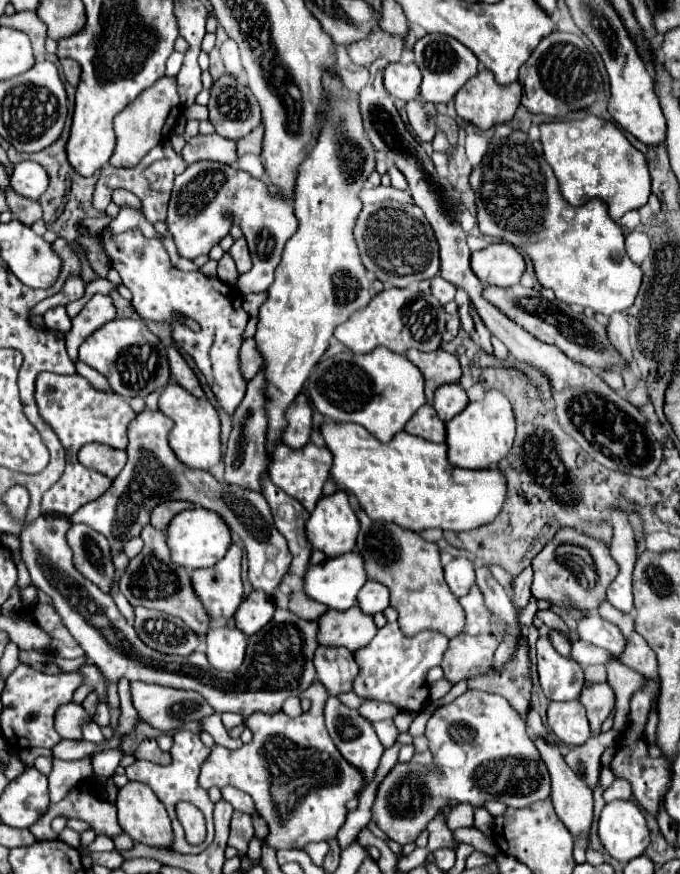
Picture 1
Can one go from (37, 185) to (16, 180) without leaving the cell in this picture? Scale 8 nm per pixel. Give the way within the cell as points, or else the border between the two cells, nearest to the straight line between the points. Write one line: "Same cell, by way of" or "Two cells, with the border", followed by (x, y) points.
Same cell, by way of (26, 181)

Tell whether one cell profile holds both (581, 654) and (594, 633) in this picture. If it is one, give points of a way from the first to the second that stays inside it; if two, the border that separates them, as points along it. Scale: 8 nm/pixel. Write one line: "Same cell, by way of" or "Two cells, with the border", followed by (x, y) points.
Two cells, with the border (578, 640), (586, 641), (587, 643), (592, 643), (602, 648), (607, 648), (614, 655), (614, 658)

